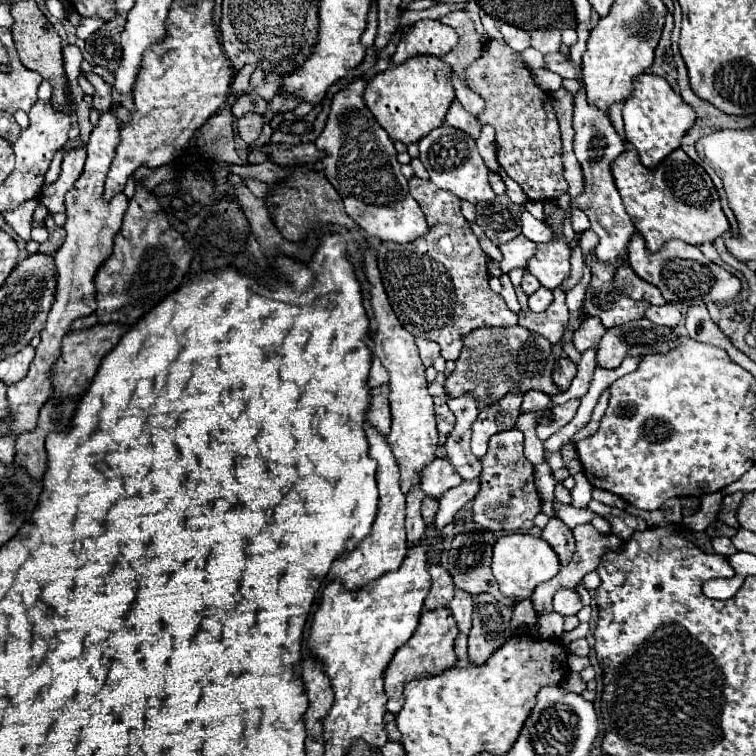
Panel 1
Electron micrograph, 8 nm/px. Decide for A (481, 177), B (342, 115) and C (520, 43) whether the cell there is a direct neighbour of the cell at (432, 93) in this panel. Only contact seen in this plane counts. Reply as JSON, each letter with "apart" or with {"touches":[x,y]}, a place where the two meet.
{"A":{"touches":[429,131]},"B":{"touches":[373,114]},"C":"apart"}

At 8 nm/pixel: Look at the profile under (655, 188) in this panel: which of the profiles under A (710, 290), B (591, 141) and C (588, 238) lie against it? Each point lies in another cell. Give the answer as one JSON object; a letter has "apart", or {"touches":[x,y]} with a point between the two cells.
{"A":{"touches":[664,244]},"B":{"touches":[619,191]},"C":"apart"}

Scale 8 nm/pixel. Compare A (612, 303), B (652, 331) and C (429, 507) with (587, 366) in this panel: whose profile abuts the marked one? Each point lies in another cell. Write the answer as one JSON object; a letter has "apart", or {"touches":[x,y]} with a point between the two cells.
{"A":"apart","B":{"touches":[595,356]},"C":"apart"}

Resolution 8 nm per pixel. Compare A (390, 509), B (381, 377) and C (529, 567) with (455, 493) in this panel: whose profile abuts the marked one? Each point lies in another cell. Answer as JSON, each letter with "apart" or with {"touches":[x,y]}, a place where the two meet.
{"A":"apart","B":"apart","C":"apart"}

